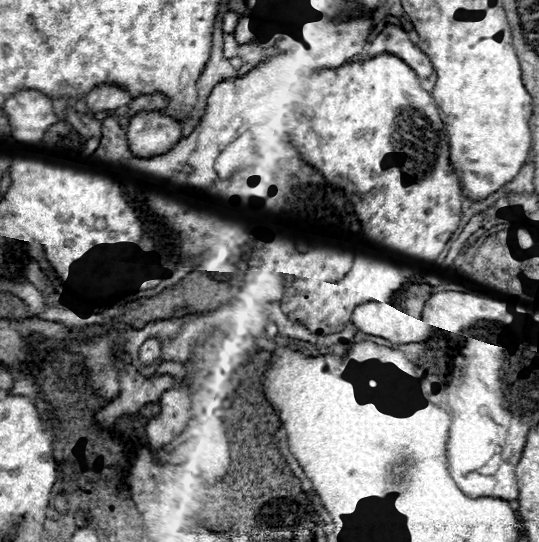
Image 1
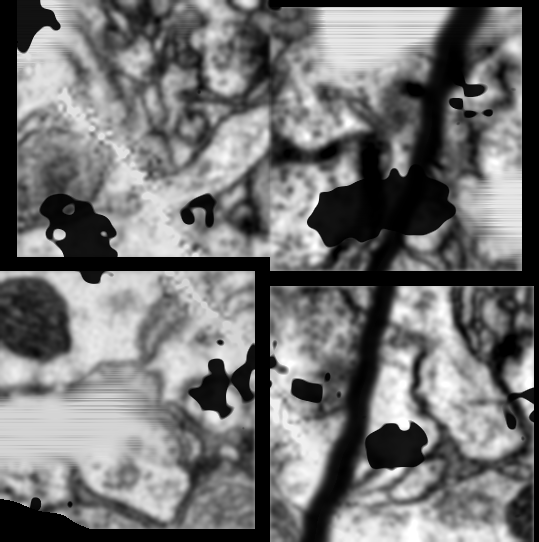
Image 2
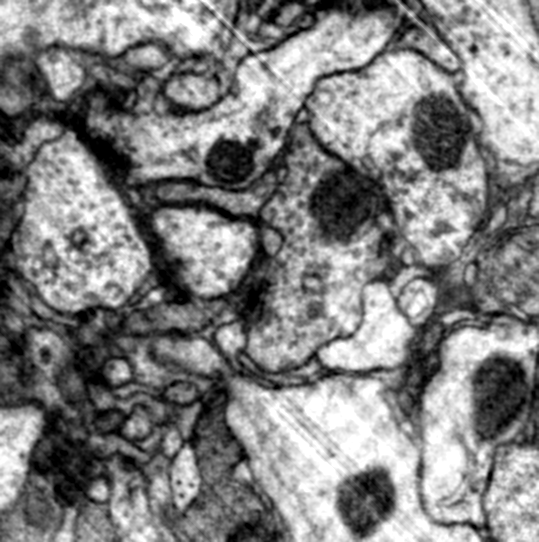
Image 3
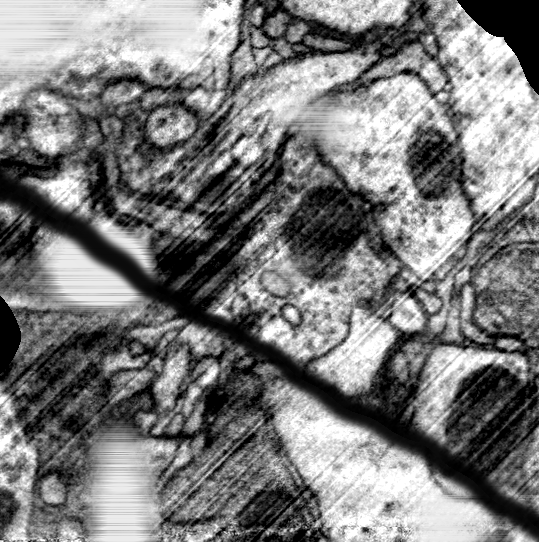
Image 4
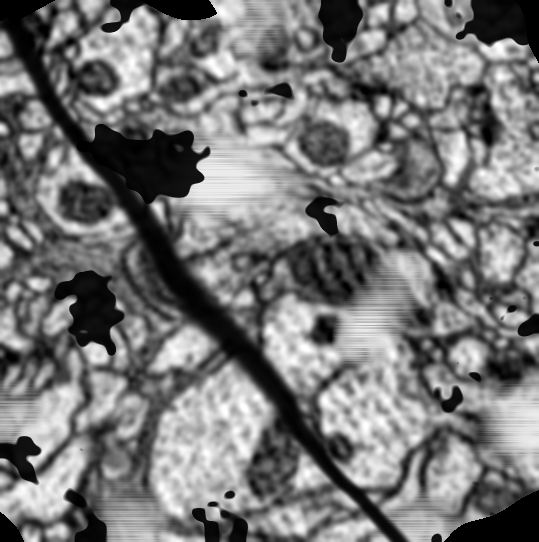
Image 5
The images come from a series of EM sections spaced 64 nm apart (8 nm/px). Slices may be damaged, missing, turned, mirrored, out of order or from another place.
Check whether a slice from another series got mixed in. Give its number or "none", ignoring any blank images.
5

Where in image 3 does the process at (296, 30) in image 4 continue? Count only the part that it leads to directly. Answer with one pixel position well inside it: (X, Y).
(286, 14)

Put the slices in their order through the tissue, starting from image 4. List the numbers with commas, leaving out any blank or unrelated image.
4, 1, 3, 2

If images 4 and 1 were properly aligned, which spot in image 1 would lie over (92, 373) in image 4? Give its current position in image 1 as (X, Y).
(106, 380)

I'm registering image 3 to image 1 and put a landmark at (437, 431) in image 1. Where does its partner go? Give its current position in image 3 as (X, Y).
(404, 460)

